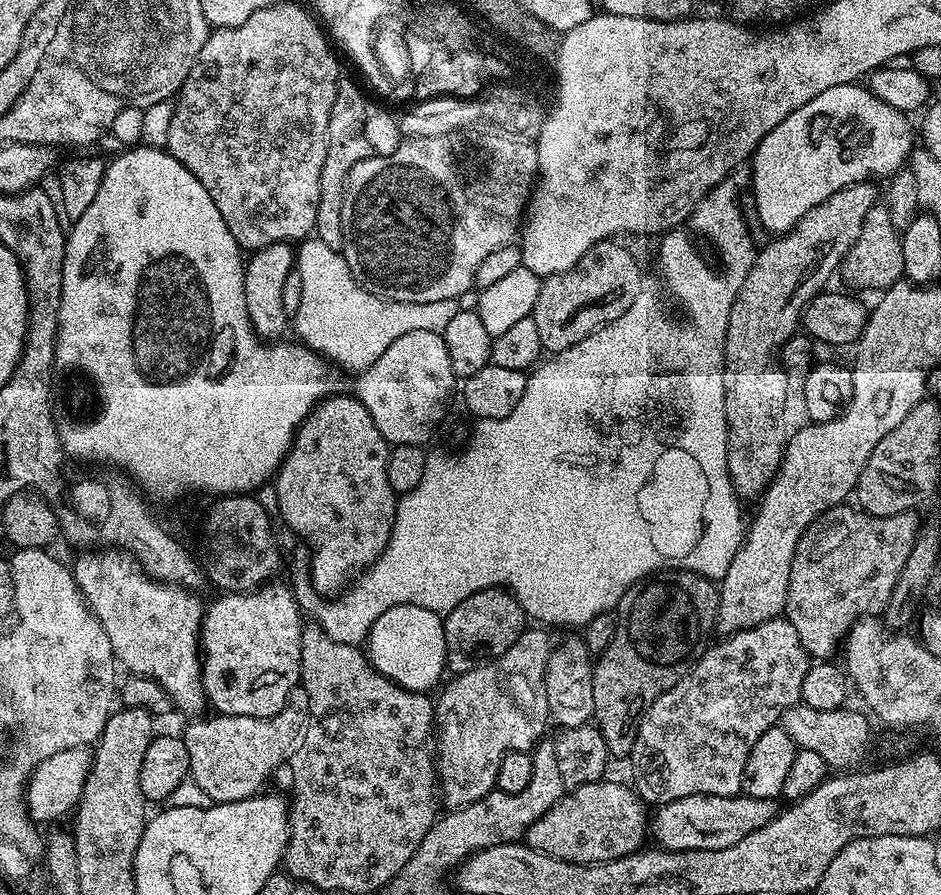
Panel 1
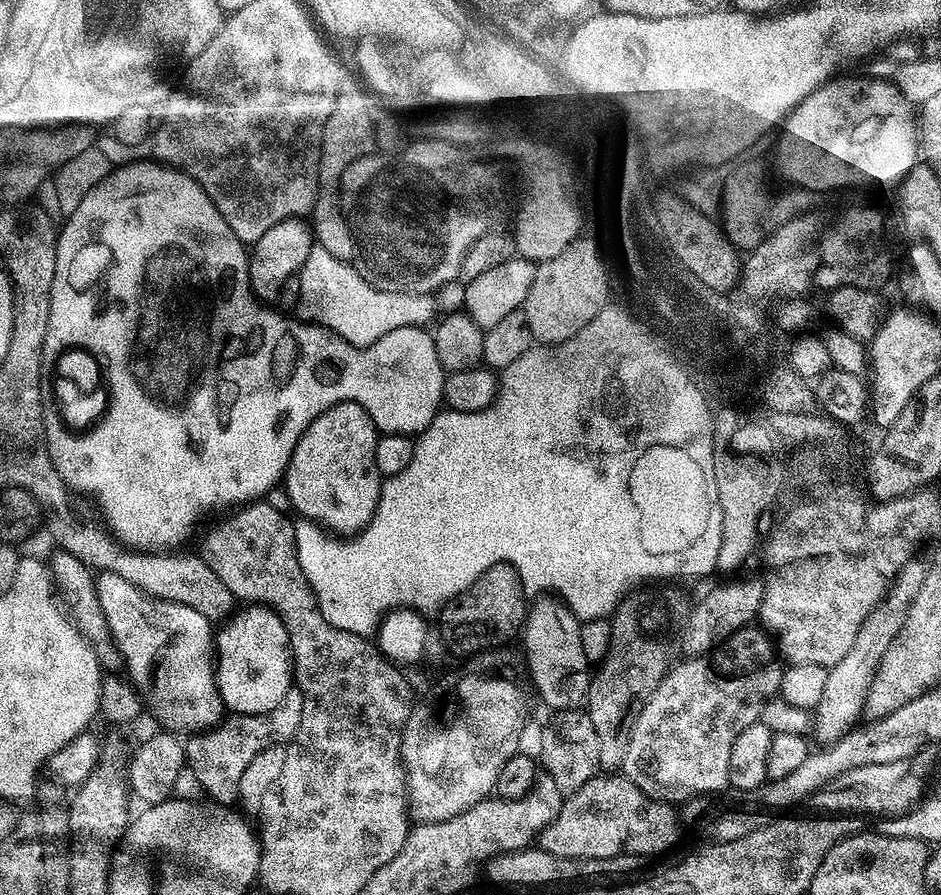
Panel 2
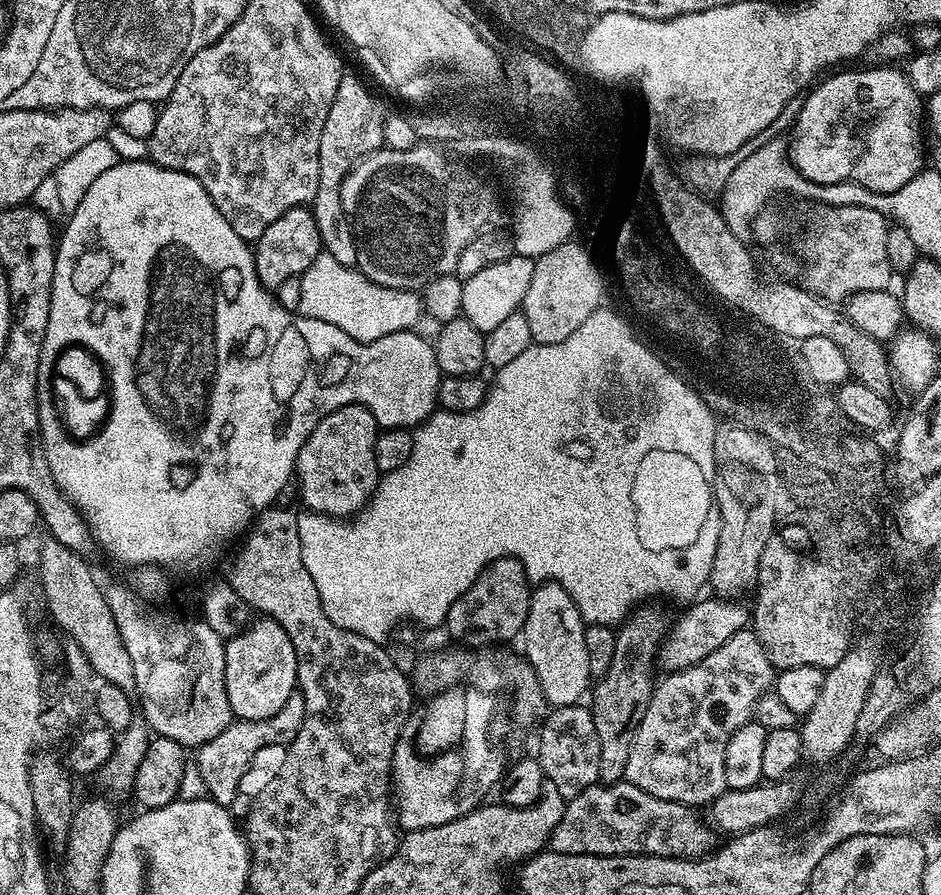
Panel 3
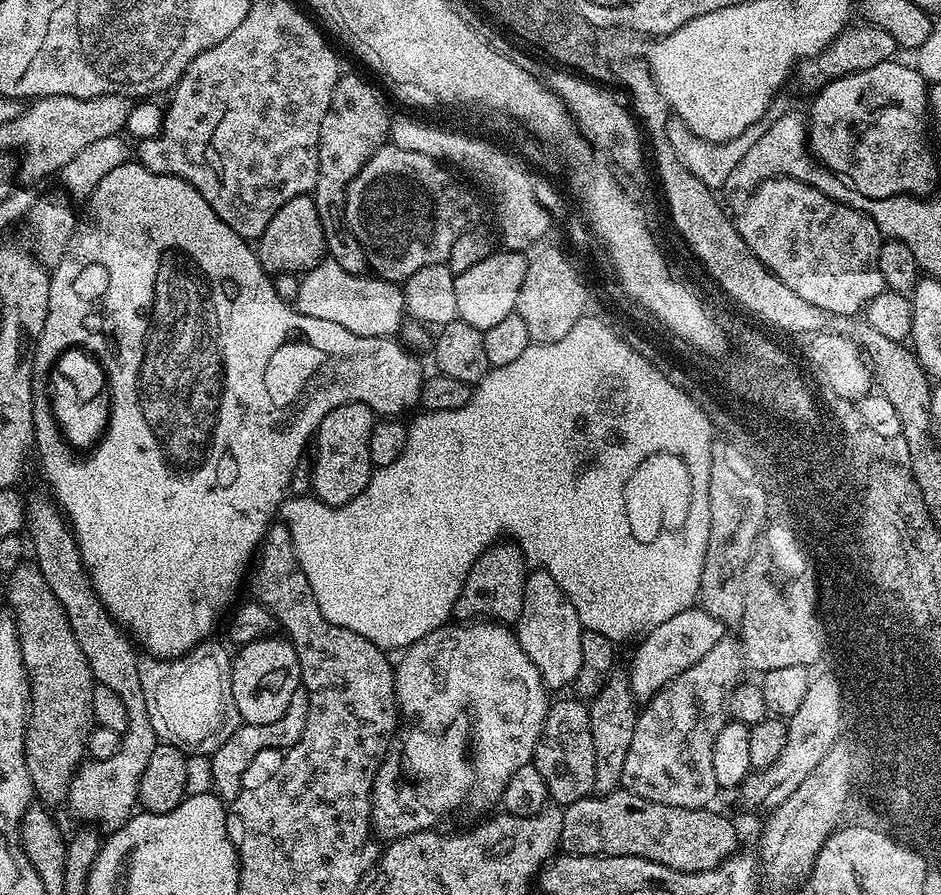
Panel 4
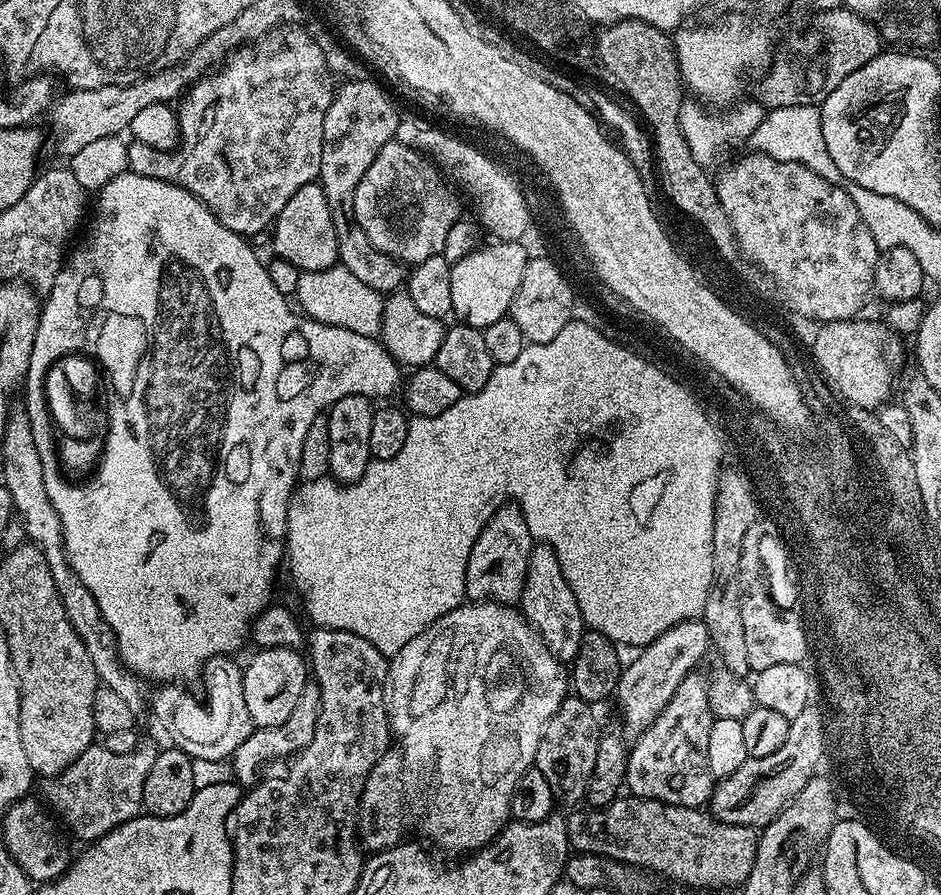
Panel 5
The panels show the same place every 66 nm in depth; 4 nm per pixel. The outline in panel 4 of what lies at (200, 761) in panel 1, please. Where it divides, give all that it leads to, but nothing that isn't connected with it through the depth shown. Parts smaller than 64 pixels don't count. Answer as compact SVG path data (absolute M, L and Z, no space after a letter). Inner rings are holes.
M302 686L294 690L294 698L290 698L290 706L286 706L286 714L282 714L282 718L278 718L278 722L266 722L265 724L245 724L241 723L238 730L234 730L234 734L230 734L230 738L226 738L226 742L222 742L222 746L218 746L218 750L211 753L212 761L212 788L215 795L219 796L225 802L231 802L237 796L242 787L240 779L244 776L244 771L251 766L256 760L259 752L264 752L267 748L280 748L279 750L287 750L299 742L302 738L302 730L306 730L306 714L308 713L308 692Z

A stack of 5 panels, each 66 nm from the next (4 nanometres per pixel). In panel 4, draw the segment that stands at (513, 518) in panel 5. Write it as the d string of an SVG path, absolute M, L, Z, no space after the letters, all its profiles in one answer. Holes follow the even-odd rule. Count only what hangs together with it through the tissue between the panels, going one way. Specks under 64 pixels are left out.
M515 543L493 544L474 562L456 603L455 619L460 622L499 622L505 626L519 620L524 601L525 575L524 554Z

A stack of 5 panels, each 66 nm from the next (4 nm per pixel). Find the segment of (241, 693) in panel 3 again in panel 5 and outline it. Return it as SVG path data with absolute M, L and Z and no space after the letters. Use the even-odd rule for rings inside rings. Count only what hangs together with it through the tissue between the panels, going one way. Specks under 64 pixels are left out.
M262 648L253 651L248 664L243 665L244 697L246 710L250 710L250 718L257 728L266 726L279 726L290 718L294 705L302 690L310 683L310 668L305 657L295 648ZM304 659L304 660L303 660Z

